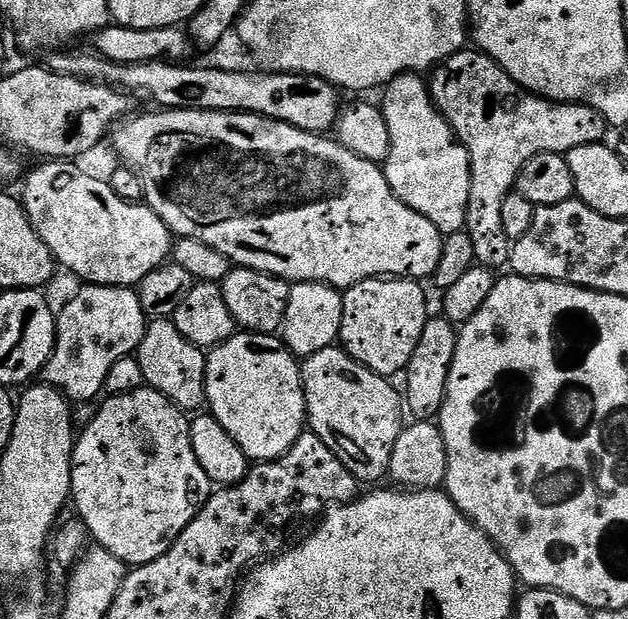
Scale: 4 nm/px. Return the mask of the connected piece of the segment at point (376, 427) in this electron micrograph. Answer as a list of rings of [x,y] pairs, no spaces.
[[[342,346],[321,349],[301,363],[310,430],[353,473],[360,484],[375,485],[391,469],[393,445],[405,426],[405,403],[390,378],[362,367]]]

